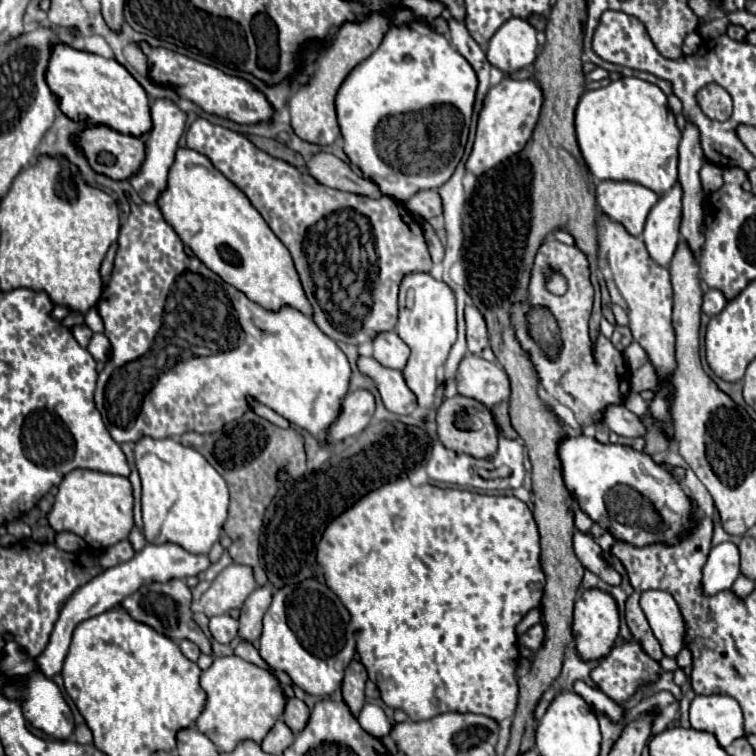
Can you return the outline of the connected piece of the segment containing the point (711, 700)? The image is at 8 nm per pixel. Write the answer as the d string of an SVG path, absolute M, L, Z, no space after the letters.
M697 695L689 709L691 727L713 733L721 747L743 735L743 713L735 699L727 695Z

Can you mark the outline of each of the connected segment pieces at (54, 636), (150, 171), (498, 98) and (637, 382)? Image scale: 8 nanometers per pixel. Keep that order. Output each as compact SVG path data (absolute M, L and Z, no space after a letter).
M161 543L161 545L145 545L143 551L139 551L131 561L115 565L111 569L107 569L105 573L101 573L99 577L95 577L93 581L89 581L87 585L79 587L73 597L65 603L59 621L55 623L55 629L51 633L51 641L45 647L45 651L35 659L37 661L37 671L45 673L47 677L53 677L61 671L63 661L65 661L65 653L69 651L69 641L73 637L73 629L81 623L87 621L91 617L97 617L105 611L109 611L111 607L115 607L119 601L123 601L127 595L135 593L141 585L153 583L153 581L169 581L169 579L187 579L191 575L199 575L201 571L205 571L209 567L209 557L207 555L193 555L189 551L185 551L181 545L177 543Z
M155 99L151 105L151 121L153 121L153 129L147 133L147 141L145 141L145 161L141 163L141 169L129 177L131 187L135 189L135 193L145 201L145 203L155 203L159 193L167 187L167 171L173 163L175 157L175 149L177 149L177 141L185 129L185 113L173 103L173 101L165 101L165 99Z
M505 77L501 83L493 85L485 97L483 111L479 113L477 137L475 137L475 145L473 145L473 151L467 161L467 171L481 175L487 169L495 167L497 163L505 161L507 157L519 153L523 149L523 145L529 141L529 137L537 125L541 105L543 105L543 93L535 79Z
M647 361L641 369L637 369L633 373L633 377L631 377L631 391L637 391L637 393L641 393L645 389L655 391L655 387L657 387L657 375L655 375L653 365Z

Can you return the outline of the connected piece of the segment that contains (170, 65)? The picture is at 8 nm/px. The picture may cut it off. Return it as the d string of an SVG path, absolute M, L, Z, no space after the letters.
M145 41L137 43L137 47L147 57L149 77L153 83L175 87L179 97L193 101L197 107L201 107L209 115L217 115L217 117L223 117L223 119L229 119L229 121L235 121L241 125L251 125L257 121L269 121L275 113L273 107L263 97L263 93L259 93L251 83L247 83L241 77L225 75L217 67L205 65L201 61L189 59L185 55L179 55L179 53L163 49L163 47L151 47Z

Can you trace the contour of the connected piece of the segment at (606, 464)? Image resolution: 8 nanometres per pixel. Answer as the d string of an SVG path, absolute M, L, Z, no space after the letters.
M579 435L579 437L565 437L559 443L559 461L563 471L563 481L567 489L577 499L579 507L595 521L601 523L615 539L627 541L631 545L643 547L651 543L673 543L683 529L691 527L691 499L685 495L681 485L675 477L661 465L653 463L649 455L635 451L627 445L615 443L599 443L593 437Z

